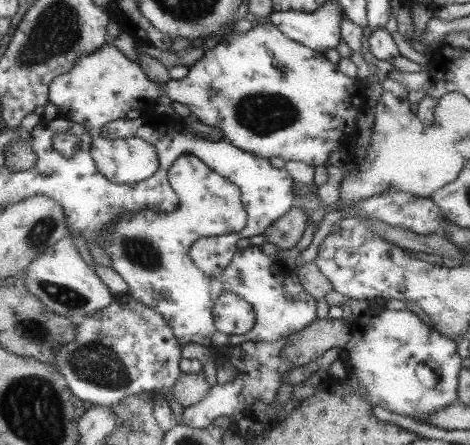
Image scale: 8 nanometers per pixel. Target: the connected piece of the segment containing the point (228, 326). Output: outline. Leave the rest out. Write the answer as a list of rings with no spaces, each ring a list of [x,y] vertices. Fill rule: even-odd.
[[[226,289],[216,299],[212,318],[219,333],[236,336],[247,333],[255,321],[251,306]]]

